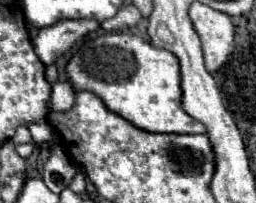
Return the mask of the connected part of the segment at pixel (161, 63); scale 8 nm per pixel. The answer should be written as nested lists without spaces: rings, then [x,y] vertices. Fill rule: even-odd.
[[[104,32],[100,36],[88,38],[82,44],[82,58],[80,50],[72,54],[64,68],[66,80],[74,86],[76,92],[88,90],[102,98],[106,108],[114,114],[120,114],[124,120],[128,120],[132,126],[154,132],[154,134],[204,134],[204,126],[190,118],[182,106],[180,106],[180,70],[178,70],[178,58],[162,48],[154,48],[150,42],[142,40],[140,36],[134,36],[130,32]]]

